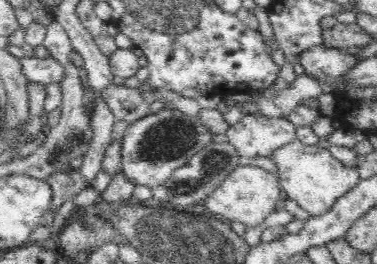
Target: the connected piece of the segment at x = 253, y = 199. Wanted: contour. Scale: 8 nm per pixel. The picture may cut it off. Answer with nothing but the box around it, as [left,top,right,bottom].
[198,161,281,229]

